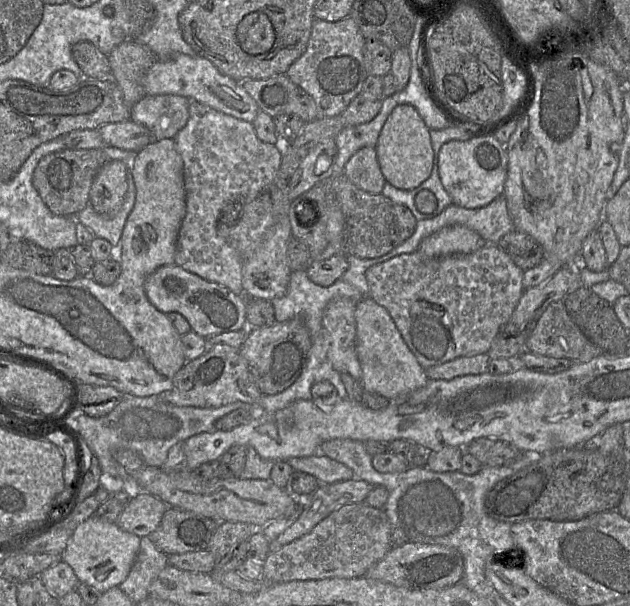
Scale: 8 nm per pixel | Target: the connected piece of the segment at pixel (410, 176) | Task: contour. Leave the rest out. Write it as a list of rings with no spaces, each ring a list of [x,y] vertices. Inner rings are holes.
[[[398,105],[392,110],[381,130],[375,148],[385,181],[392,186],[410,191],[419,187],[430,177],[434,155],[430,130],[413,106]]]

